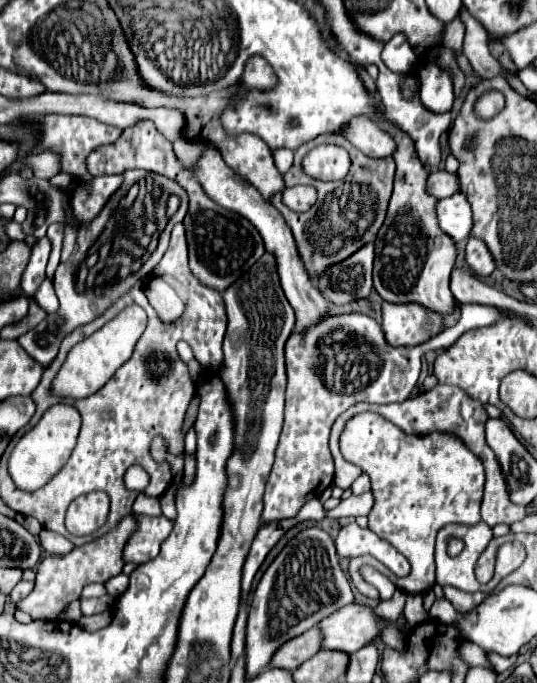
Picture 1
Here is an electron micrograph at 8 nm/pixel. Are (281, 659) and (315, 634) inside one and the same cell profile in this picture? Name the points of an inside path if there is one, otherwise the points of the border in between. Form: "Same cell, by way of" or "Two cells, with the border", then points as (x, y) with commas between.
Same cell, by way of (298, 644)

